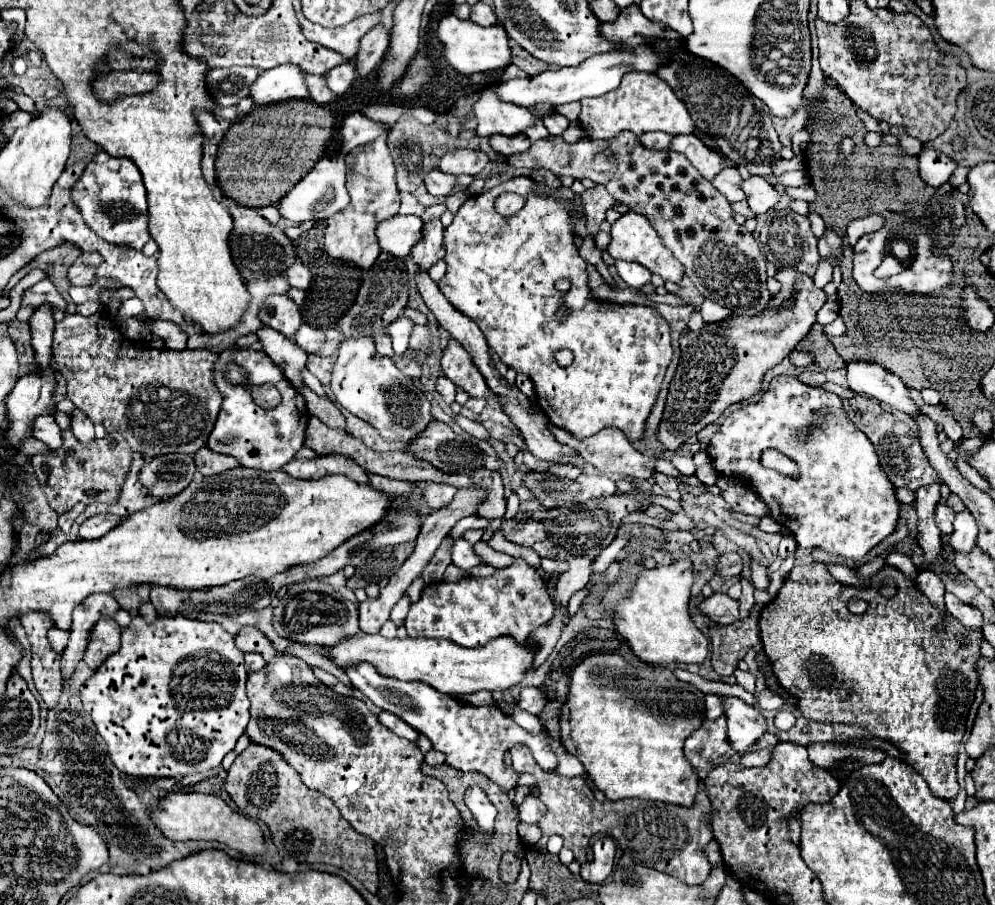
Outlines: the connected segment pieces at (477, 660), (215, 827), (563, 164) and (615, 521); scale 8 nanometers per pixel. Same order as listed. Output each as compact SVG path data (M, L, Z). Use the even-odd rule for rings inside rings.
M357 632L357 636L345 638L341 644L327 648L327 658L337 668L369 662L381 672L381 676L397 678L403 682L425 682L445 694L473 694L479 690L507 690L519 684L531 668L535 648L525 648L515 640L501 636L481 648L463 648L445 638L383 638L381 634Z
M169 792L165 798L159 800L155 808L151 808L151 816L153 824L157 824L157 828L161 828L161 834L169 836L169 840L211 840L227 844L239 854L265 852L261 828L247 816L237 814L233 808L229 808L219 796L207 796L195 792L193 794Z
M621 132L613 140L583 138L577 144L567 144L561 136L543 138L533 142L529 150L507 156L507 162L515 168L545 168L557 176L571 176L575 180L589 178L597 184L603 184L619 204L629 206L633 212L645 216L653 224L665 248L669 248L673 256L683 264L685 276L691 278L691 282L707 300L713 300L739 316L759 316L767 308L771 294L767 290L765 260L757 242L743 226L733 220L733 210L725 196L721 196L721 192L717 192L713 184L705 180L683 154L667 150L647 150L639 144L637 136L633 136L631 132Z
M615 492L613 496L607 496L601 500L589 500L589 508L583 508L583 510L555 508L553 514L547 514L543 520L535 520L533 516L525 516L527 522L521 522L521 520L513 518L509 522L503 522L501 528L503 528L505 538L509 542L533 548L541 558L569 562L571 564L571 588L575 592L579 592L579 590L587 588L587 584L589 584L593 558L615 540L617 530L623 524L623 518L631 512L639 512L645 508L647 506L643 506L635 498L635 494ZM549 516L555 516L555 522L549 520Z

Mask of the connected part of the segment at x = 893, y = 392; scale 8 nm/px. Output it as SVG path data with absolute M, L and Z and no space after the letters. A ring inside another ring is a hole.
M863 360L847 362L847 384L851 390L857 390L881 402L887 402L909 416L919 414L919 408L909 398L909 390L901 382L901 378L897 378L895 374L891 374L879 364L863 362Z

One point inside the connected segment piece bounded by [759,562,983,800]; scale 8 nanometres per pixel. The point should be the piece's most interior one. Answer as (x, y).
(889, 671)

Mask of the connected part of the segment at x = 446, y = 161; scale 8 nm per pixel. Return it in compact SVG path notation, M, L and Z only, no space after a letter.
M465 148L465 150L447 152L445 156L441 156L435 168L445 174L453 174L453 176L461 176L461 174L477 176L487 164L489 164L489 158L483 152Z

